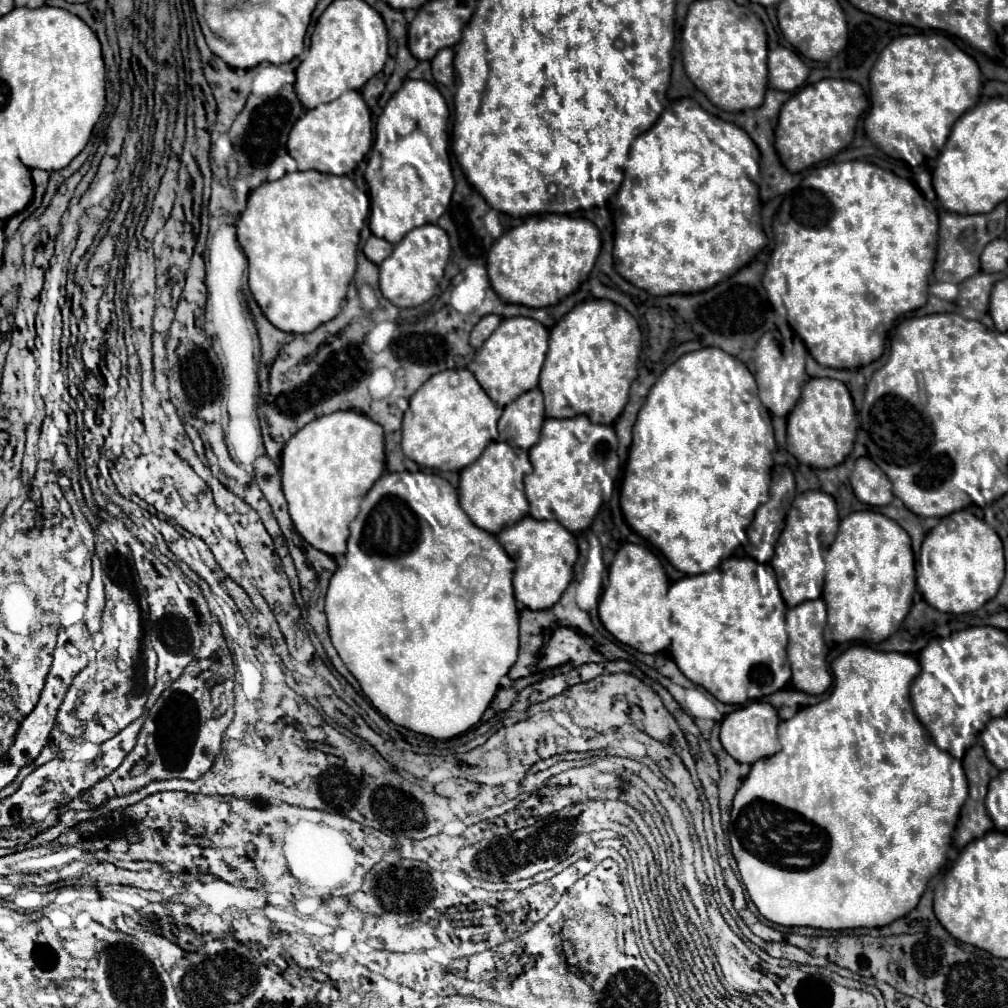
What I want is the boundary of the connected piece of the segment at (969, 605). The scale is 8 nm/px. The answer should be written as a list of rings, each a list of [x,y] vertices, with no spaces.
[[[970,511],[940,519],[926,535],[916,563],[916,583],[926,603],[944,613],[970,613],[990,601],[1004,581],[1004,551],[998,533]]]

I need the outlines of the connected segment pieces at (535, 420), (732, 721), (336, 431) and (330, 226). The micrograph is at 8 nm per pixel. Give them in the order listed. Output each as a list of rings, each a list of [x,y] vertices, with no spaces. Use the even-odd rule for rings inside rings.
[[[540,389],[522,393],[516,401],[504,407],[498,419],[500,441],[528,451],[538,439],[544,423],[544,397]]]
[[[752,701],[736,711],[732,711],[730,715],[724,717],[722,727],[720,727],[720,741],[724,745],[724,749],[740,763],[754,763],[762,757],[772,757],[774,753],[780,751],[780,743],[776,737],[776,727],[778,727],[780,719],[776,709],[766,703],[766,701]]]
[[[334,411],[330,415],[318,417],[294,433],[282,449],[282,493],[288,501],[288,513],[296,531],[310,543],[314,549],[328,553],[332,557],[346,553],[348,525],[356,519],[360,511],[360,497],[380,479],[384,471],[384,431],[370,417],[356,411]]]
[[[294,171],[294,173],[286,173],[282,179],[278,181],[266,181],[260,187],[256,187],[246,203],[246,209],[242,211],[238,223],[236,223],[236,235],[238,235],[238,243],[242,245],[246,257],[248,257],[248,285],[250,291],[256,299],[256,303],[260,305],[264,317],[268,317],[268,321],[288,333],[310,333],[316,327],[320,327],[322,323],[334,319],[340,313],[340,305],[346,297],[346,289],[354,277],[354,269],[356,269],[356,251],[358,251],[358,241],[360,241],[360,229],[365,226],[365,222],[370,213],[369,195],[359,189],[354,181],[347,175],[326,175],[326,173],[318,173],[318,171]]]

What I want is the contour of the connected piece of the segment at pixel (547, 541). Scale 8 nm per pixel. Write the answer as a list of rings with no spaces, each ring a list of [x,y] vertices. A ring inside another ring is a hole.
[[[528,515],[502,529],[498,533],[498,541],[516,563],[512,577],[516,601],[528,609],[548,609],[558,603],[572,579],[572,567],[578,559],[576,537],[558,521],[538,521]]]

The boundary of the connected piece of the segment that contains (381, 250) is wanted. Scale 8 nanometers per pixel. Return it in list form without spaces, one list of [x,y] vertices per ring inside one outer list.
[[[370,235],[370,239],[364,245],[364,255],[376,265],[380,265],[390,253],[392,253],[392,245],[380,237],[374,237],[374,235]]]

